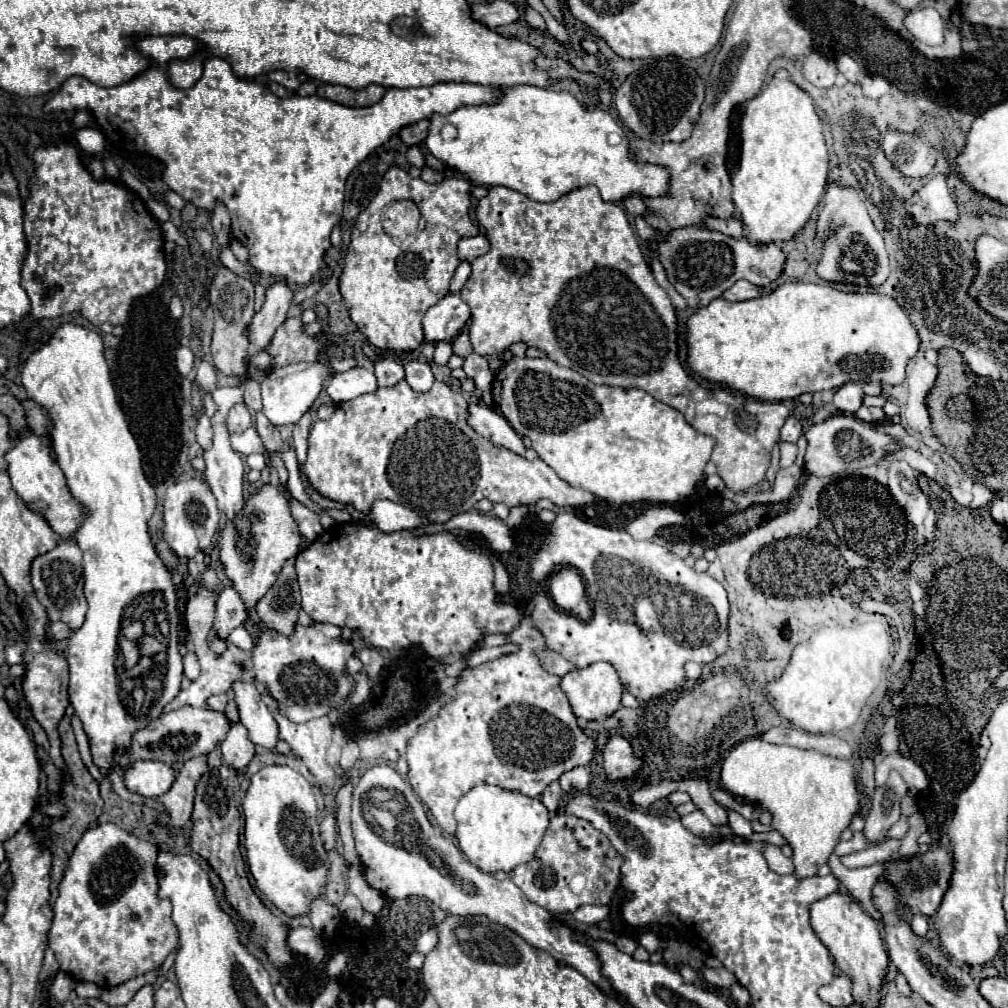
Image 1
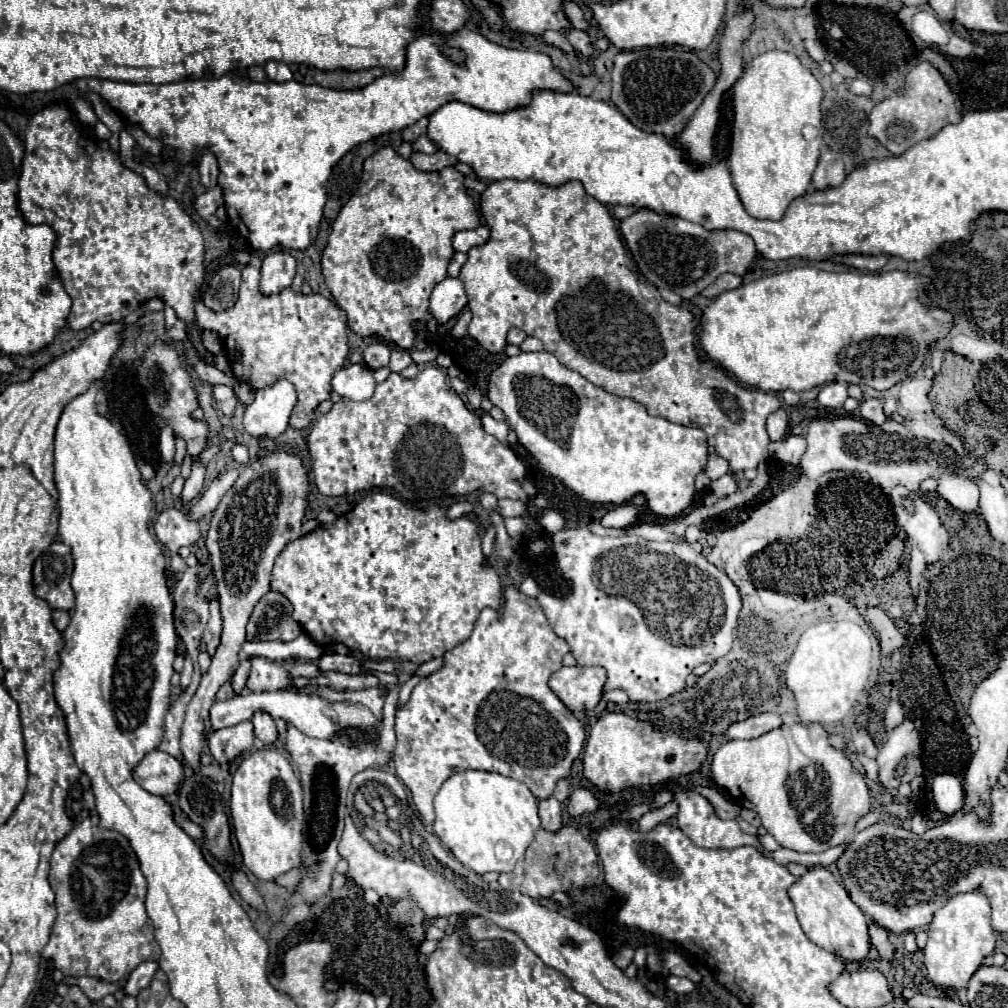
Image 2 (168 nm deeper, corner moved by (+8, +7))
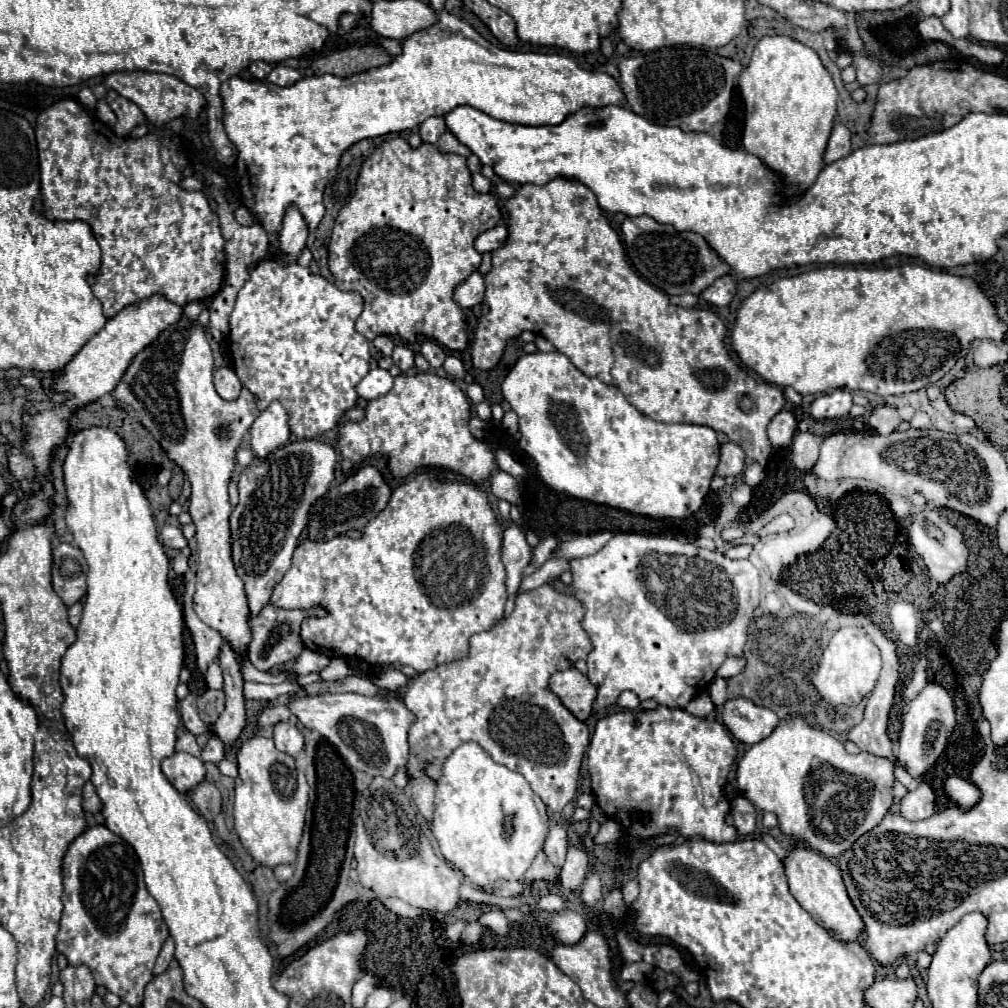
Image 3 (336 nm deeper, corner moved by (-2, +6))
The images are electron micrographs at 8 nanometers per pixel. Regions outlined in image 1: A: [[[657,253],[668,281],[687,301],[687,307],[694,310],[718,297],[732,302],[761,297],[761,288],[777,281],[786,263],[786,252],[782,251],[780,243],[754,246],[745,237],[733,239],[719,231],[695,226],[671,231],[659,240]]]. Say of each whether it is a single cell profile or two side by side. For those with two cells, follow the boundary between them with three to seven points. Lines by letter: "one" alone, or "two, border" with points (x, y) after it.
A: two, border (760, 288), (749, 280), (742, 278), (736, 280), (721, 296)

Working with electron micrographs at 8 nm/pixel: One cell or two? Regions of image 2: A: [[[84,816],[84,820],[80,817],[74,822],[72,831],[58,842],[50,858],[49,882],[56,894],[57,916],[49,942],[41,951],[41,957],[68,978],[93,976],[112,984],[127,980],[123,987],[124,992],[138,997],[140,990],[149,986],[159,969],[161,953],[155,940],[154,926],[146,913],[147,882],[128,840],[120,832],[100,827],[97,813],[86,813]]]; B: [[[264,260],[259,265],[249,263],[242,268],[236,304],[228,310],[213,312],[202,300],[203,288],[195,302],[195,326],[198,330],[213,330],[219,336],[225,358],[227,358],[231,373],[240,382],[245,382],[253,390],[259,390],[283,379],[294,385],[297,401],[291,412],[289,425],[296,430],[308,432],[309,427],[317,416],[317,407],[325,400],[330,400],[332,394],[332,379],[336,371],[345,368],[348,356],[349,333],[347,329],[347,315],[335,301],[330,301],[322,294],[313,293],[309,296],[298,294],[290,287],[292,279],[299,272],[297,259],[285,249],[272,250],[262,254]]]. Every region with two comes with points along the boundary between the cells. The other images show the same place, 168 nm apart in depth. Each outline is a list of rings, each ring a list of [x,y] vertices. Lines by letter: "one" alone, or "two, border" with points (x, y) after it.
A: two, border (157, 961), (151, 958), (142, 961), (129, 974), (127, 979)
B: two, border (259, 265), (259, 287), (263, 293), (276, 293), (284, 287), (289, 287)

